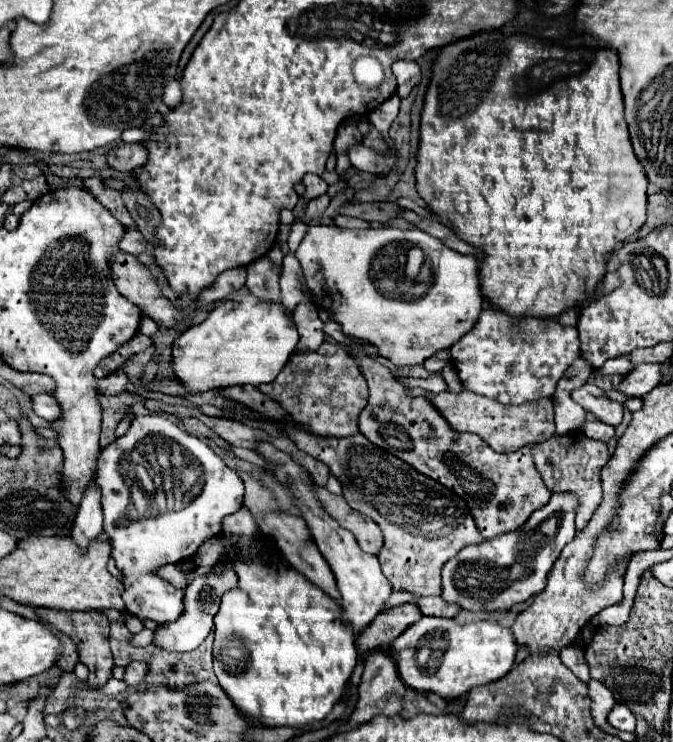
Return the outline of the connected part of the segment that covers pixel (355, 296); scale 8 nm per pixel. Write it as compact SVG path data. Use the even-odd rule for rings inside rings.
M310 225L294 257L302 265L314 303L332 313L332 319L342 325L344 335L376 345L378 353L396 365L416 365L432 357L436 351L452 347L464 333L468 333L468 329L474 325L474 321L478 319L482 311L484 297L480 291L478 259L474 255L462 255L454 251L446 247L440 239L418 229L414 231L402 231L402 229L392 229L392 227L340 229L334 225ZM410 247L420 247L426 259L430 261L432 281L428 283L428 287L424 287L426 291L422 291L422 295L410 295L410 287L406 291L406 283L404 283L406 279L402 277L404 255ZM398 283L404 283L406 295L402 295Z

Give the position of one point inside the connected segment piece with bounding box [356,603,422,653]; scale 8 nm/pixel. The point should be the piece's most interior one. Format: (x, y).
(389, 624)

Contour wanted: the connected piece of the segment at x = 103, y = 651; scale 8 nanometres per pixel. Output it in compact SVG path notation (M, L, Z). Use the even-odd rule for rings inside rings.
M34 607L34 611L42 621L54 625L58 631L66 633L76 643L80 663L84 663L90 669L88 681L92 685L104 685L108 681L108 677L112 675L112 667L114 667L110 645L108 645L108 633L110 633L108 617L104 613L100 613L100 611L74 611L74 613L68 613L68 611L46 609L46 607Z

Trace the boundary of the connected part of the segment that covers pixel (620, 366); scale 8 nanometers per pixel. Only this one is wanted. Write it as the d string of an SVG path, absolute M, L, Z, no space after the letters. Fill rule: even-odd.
M628 355L624 357L616 357L616 359L608 359L600 369L594 369L600 375L626 375L628 371L632 371L630 363L628 363Z

